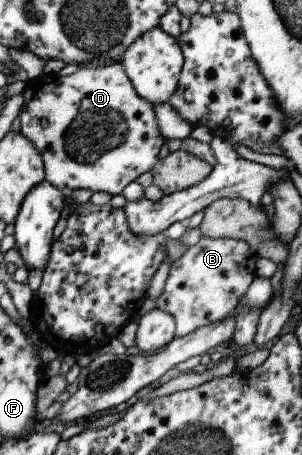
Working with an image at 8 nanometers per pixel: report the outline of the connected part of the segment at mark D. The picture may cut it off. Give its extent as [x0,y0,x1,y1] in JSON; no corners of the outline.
[20,62,166,196]

